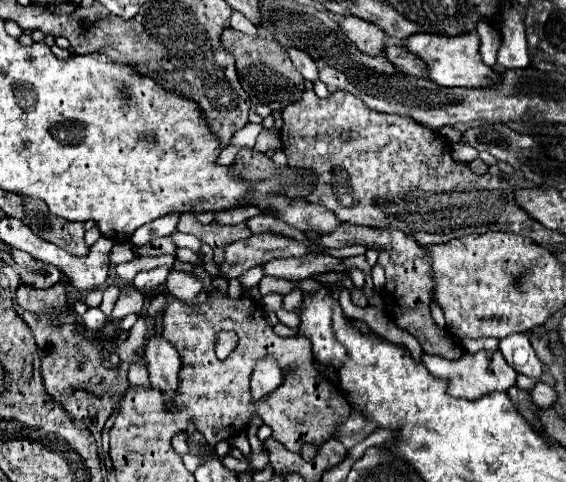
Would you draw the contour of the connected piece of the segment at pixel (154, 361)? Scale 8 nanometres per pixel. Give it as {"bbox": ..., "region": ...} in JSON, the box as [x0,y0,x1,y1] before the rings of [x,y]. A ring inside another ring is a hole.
{"bbox":[145,336,179,396],"region":[[[153,336],[145,342],[145,360],[153,388],[161,388],[165,396],[173,396],[179,384],[179,352],[163,336]]]}

